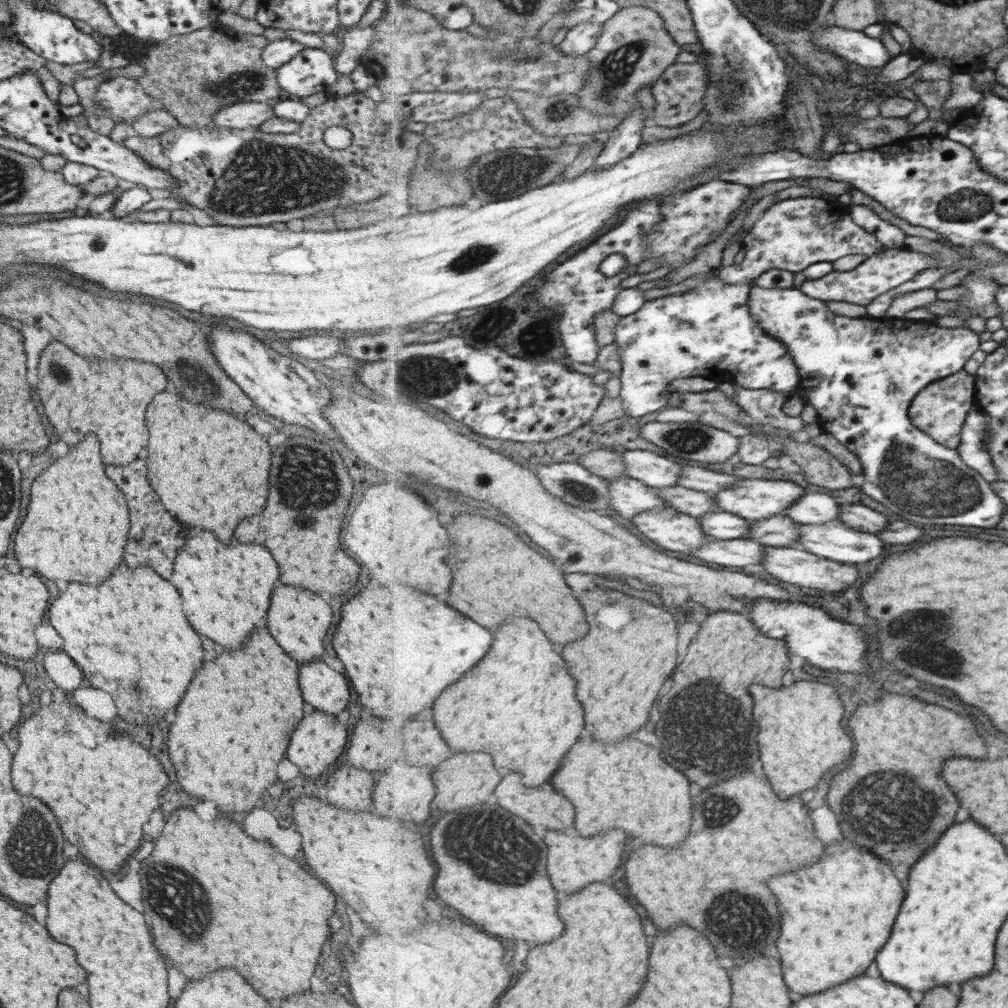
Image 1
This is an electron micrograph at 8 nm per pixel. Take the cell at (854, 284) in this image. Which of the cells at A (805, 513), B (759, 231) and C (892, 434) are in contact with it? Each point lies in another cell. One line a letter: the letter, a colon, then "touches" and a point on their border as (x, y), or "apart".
A: apart
B: touches (876, 253)
C: touches (812, 297)

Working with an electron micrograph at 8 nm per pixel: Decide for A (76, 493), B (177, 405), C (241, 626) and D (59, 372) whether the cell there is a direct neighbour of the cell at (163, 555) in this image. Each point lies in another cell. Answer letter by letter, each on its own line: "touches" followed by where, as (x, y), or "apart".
A: touches (126, 507)
B: touches (158, 498)
C: touches (176, 554)
D: touches (122, 464)

